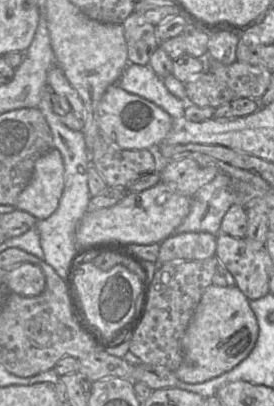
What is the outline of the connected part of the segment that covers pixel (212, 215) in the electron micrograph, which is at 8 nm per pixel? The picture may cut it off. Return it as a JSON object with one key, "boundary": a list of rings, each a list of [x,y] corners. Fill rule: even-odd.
{"boundary":[[[220,172],[192,197],[189,214],[173,234],[187,232],[220,233],[221,221],[233,205],[233,179]]]}

